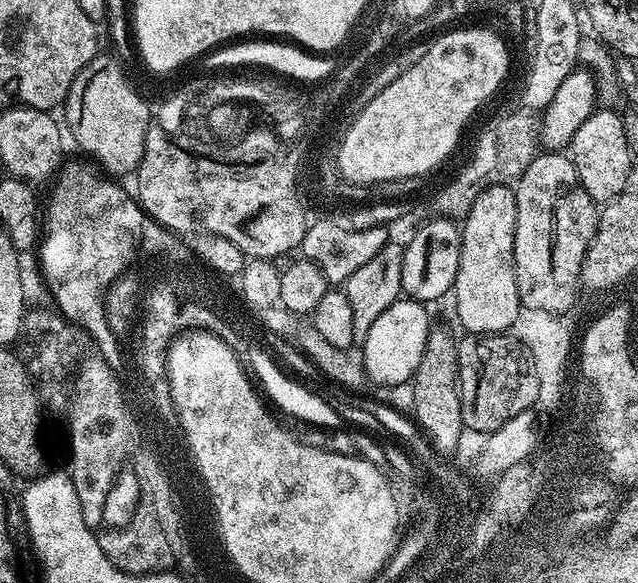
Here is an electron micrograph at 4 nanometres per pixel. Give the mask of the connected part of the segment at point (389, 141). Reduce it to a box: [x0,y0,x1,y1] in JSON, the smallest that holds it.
[338,28,511,188]

